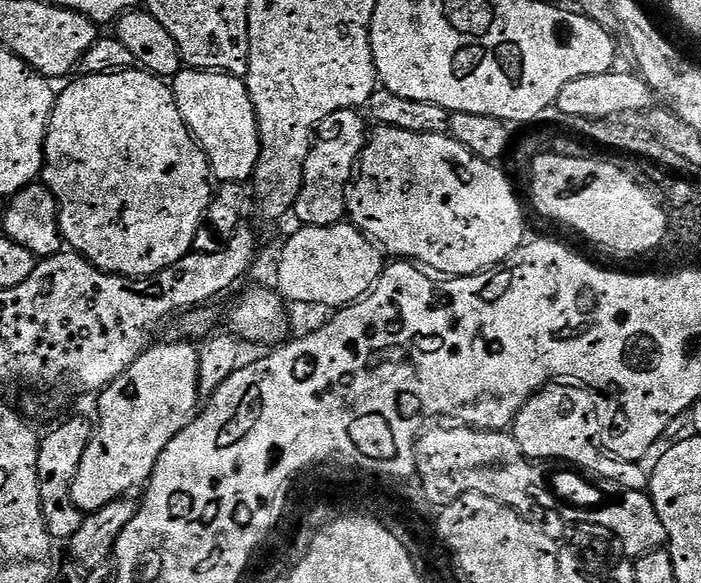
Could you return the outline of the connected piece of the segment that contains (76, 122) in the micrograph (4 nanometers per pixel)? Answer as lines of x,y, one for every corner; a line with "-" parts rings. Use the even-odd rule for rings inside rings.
143,70
111,72
97,76
81,75
80,80
73,79
68,89
57,95
56,107
52,110
52,121
48,124
48,136
44,140
44,171
42,183
56,195
60,213
60,235
71,251
85,256
95,268
103,272
112,272
116,276
153,276
170,266
174,266
183,256
193,251
196,235
200,232
200,223
205,223
208,208
214,195
214,177
204,149
196,143
196,138
188,129
188,124
176,105
171,87
161,77
153,76

